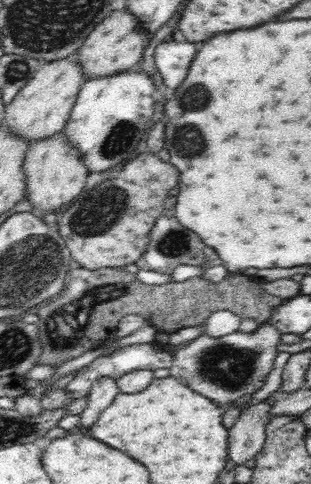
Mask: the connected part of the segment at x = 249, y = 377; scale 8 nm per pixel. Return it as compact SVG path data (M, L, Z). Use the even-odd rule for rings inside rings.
M269 322L263 323L255 331L236 331L226 336L199 336L180 348L173 355L170 375L194 392L214 400L216 404L235 404L238 399L258 392L266 382L274 361L278 356L278 346L282 344L281 332Z

